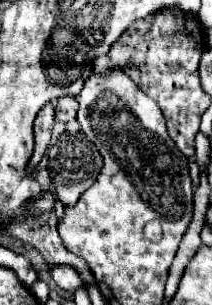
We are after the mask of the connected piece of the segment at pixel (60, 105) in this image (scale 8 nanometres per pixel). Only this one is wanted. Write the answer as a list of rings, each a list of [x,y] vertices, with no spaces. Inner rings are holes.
[[[73,96],[59,98],[55,104],[55,118],[59,122],[71,122],[77,116],[77,100]]]

